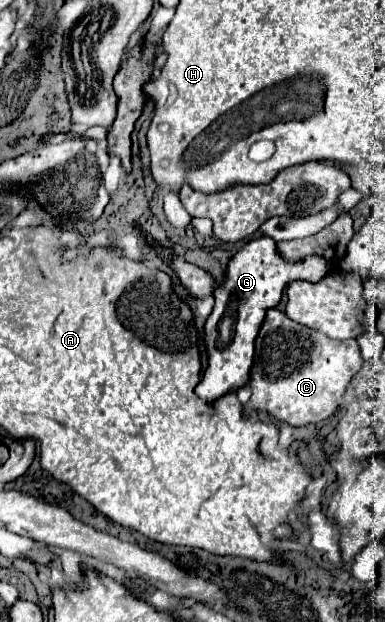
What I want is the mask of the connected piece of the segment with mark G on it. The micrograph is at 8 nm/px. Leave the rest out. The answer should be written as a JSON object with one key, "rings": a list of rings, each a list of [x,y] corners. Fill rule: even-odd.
{"rings":[[[260,236],[250,240],[242,250],[238,250],[224,272],[224,282],[214,290],[214,310],[206,320],[206,346],[208,346],[208,368],[202,382],[196,386],[196,394],[214,402],[222,394],[242,388],[250,378],[250,366],[254,358],[254,340],[264,322],[266,310],[274,308],[286,284],[294,280],[318,282],[330,272],[330,260],[322,256],[306,256],[304,260],[290,262],[282,258],[276,240]]]}

